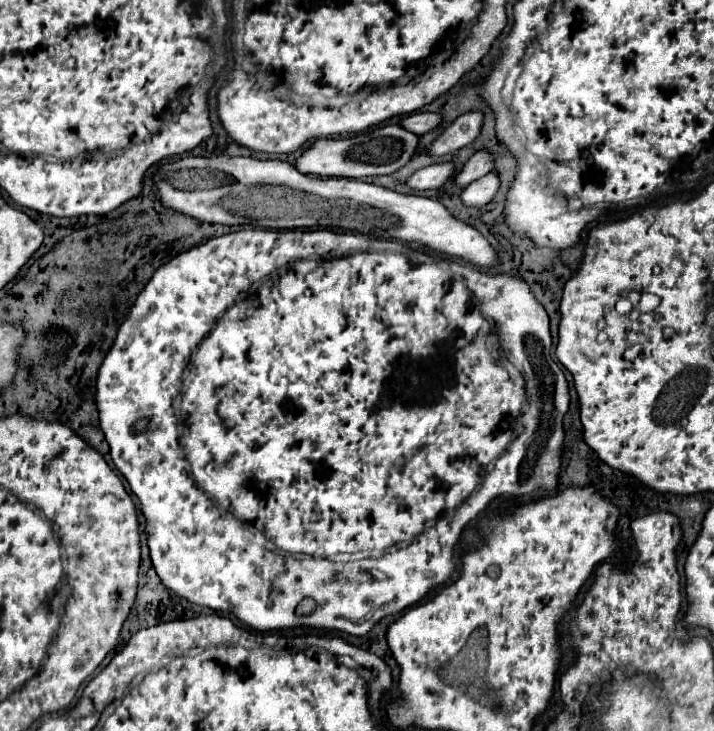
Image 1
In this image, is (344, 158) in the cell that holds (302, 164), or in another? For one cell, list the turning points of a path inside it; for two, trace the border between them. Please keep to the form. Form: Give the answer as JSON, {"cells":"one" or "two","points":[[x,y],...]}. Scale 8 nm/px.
{"cells":"one","points":[[323,158]]}

